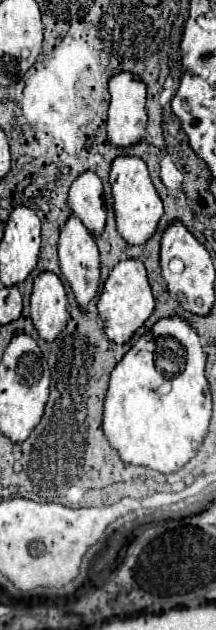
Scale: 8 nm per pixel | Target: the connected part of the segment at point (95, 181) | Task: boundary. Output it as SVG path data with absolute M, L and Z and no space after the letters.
M81 173L69 189L69 207L85 227L97 237L105 225L105 205L103 205L103 183L97 173Z

